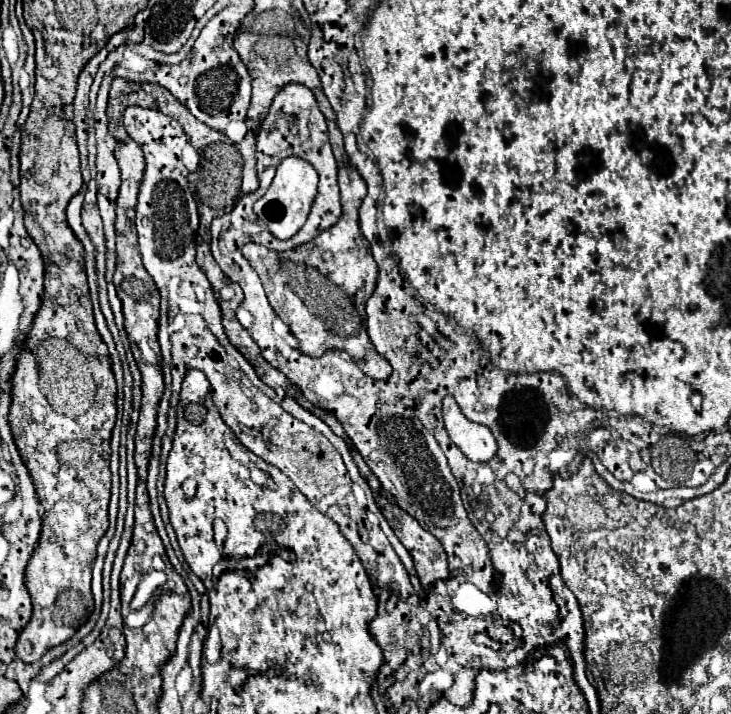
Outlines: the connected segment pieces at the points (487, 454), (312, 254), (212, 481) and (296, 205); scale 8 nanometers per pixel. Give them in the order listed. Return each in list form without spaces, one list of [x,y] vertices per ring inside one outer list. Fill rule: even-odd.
[[[445,396],[443,400],[443,420],[445,428],[449,432],[451,442],[469,458],[475,462],[487,462],[497,452],[497,442],[491,434],[491,430],[483,424],[471,422],[461,408],[457,406],[453,396]]]
[[[321,110],[321,112],[327,120],[333,154],[339,166],[339,188],[343,206],[339,220],[335,222],[335,226],[327,228],[317,238],[301,244],[299,248],[287,252],[275,252],[261,244],[247,244],[243,248],[243,256],[249,260],[251,268],[259,274],[275,314],[289,326],[291,334],[297,338],[299,352],[317,358],[331,348],[347,350],[349,356],[355,360],[355,364],[367,376],[389,378],[393,368],[389,360],[375,350],[365,324],[367,318],[365,302],[373,294],[379,274],[369,242],[363,238],[359,230],[359,206],[367,194],[367,184],[357,172],[357,168],[349,162],[349,156],[343,150],[343,136],[337,128],[335,112],[333,110]]]
[[[187,370],[179,394],[177,404],[177,428],[173,436],[173,448],[167,458],[167,478],[165,478],[165,500],[169,508],[169,520],[177,534],[179,546],[183,550],[183,556],[191,570],[205,582],[213,576],[207,570],[213,570],[223,556],[239,558],[237,554],[249,554],[249,542],[237,540],[245,538],[255,530],[253,526],[337,526],[333,520],[329,520],[325,514],[319,514],[313,504],[295,488],[295,484],[279,472],[275,466],[267,464],[265,460],[249,454],[249,458],[265,470],[277,484],[277,490],[269,490],[265,486],[259,486],[249,480],[249,468],[245,468],[239,460],[235,460],[223,440],[223,434],[229,430],[229,426],[221,420],[219,410],[215,408],[211,394],[209,394],[209,380],[201,370]],[[195,478],[197,480],[197,494],[191,500],[185,500],[183,496],[183,480]],[[303,508],[311,508],[311,522],[307,520],[307,512]],[[223,518],[229,529],[223,550],[215,546],[213,540],[213,520]]]
[[[289,156],[279,164],[269,190],[255,202],[255,214],[263,222],[267,222],[269,232],[273,236],[287,240],[287,238],[295,236],[299,232],[299,228],[305,224],[307,214],[309,214],[311,204],[317,194],[317,184],[319,184],[319,174],[311,166],[311,162],[307,162],[301,156]]]

